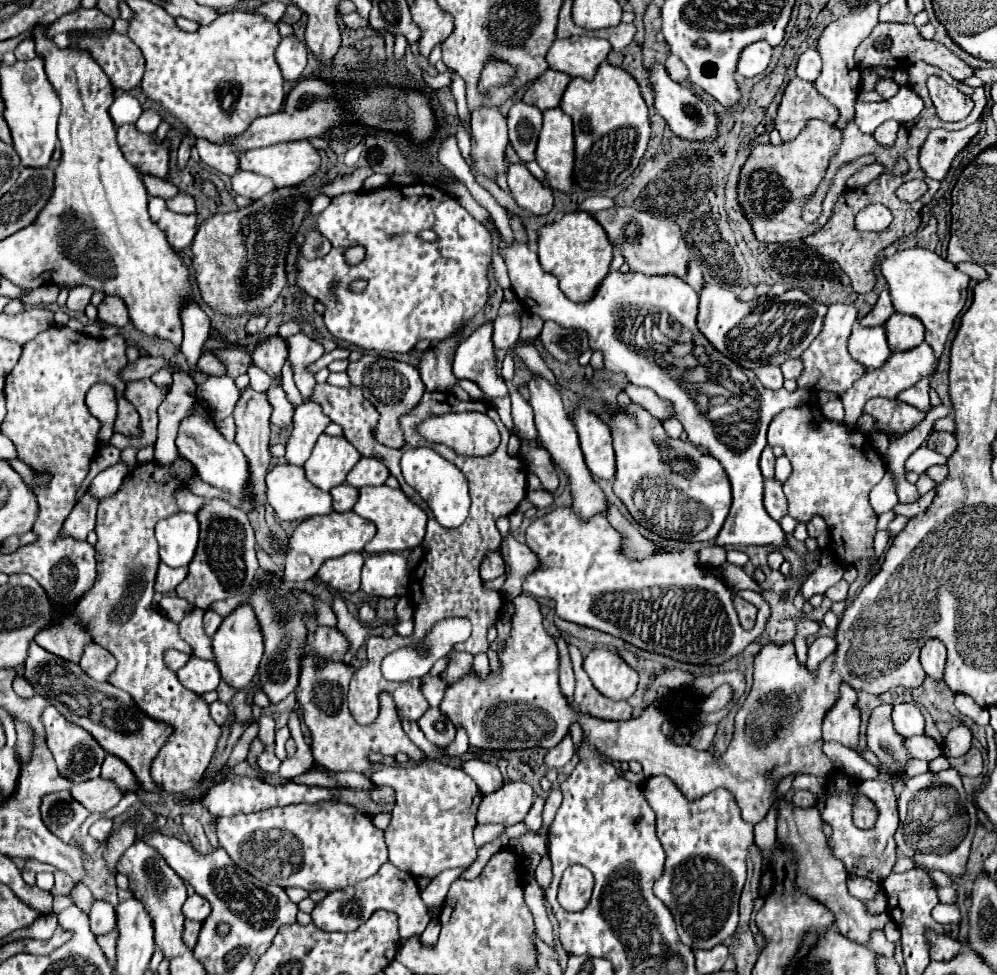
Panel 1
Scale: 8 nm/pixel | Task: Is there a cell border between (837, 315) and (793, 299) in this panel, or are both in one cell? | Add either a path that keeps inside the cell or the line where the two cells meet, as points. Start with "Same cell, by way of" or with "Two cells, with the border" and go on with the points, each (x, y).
Two cells, with the border (800, 357), (823, 330), (829, 307)

